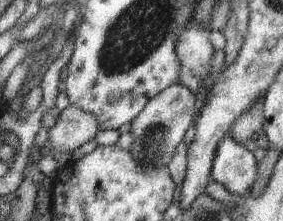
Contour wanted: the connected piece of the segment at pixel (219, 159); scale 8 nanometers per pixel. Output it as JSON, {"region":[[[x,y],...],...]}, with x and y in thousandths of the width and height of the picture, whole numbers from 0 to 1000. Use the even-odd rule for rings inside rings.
{"region":[[[806,597],[770,652],[767,697],[753,729],[749,819],[802,846],[820,887],[869,882],[869,864],[905,819],[912,738],[898,701],[859,652],[841,647]]]}

